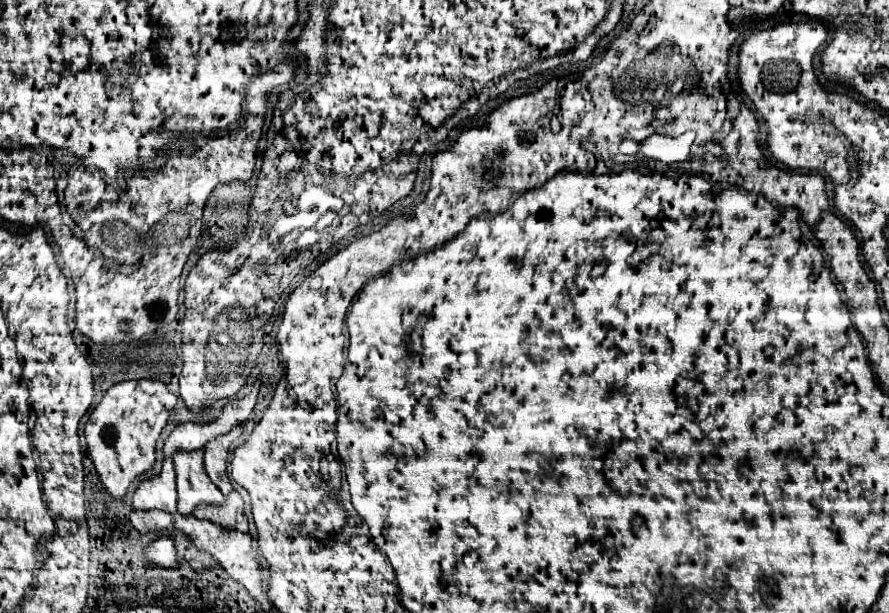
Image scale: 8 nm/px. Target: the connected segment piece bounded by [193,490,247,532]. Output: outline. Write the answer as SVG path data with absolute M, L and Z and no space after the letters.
M235 490L225 498L223 504L199 504L193 510L193 516L247 532L247 516L243 512L243 500L241 500L239 492L235 492Z

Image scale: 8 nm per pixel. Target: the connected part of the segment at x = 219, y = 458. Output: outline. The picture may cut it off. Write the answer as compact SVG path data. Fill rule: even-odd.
M233 428L229 434L213 438L209 446L205 446L205 470L209 474L209 478L213 480L213 484L217 484L217 488L227 496L233 486L231 486L231 478L227 474L227 462L229 462L229 452L233 442L237 440L237 436L241 434L239 428Z

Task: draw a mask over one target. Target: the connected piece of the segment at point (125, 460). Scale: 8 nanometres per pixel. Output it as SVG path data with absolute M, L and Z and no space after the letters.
M125 380L111 386L103 400L91 412L85 424L85 438L89 456L101 476L103 486L111 496L123 498L135 476L143 474L155 464L155 444L165 428L177 396L171 394L161 380Z

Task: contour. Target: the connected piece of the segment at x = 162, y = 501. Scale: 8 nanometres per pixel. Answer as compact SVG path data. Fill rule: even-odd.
M163 460L163 470L143 480L135 494L133 494L133 508L135 510L165 510L165 512L177 512L177 490L175 490L175 468L173 460Z

